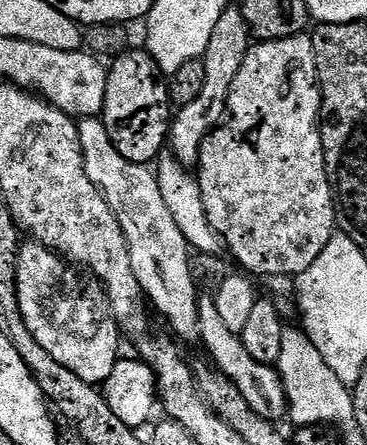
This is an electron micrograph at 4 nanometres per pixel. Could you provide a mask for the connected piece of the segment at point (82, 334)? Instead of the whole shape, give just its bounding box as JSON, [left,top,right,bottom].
[18,241,123,385]

